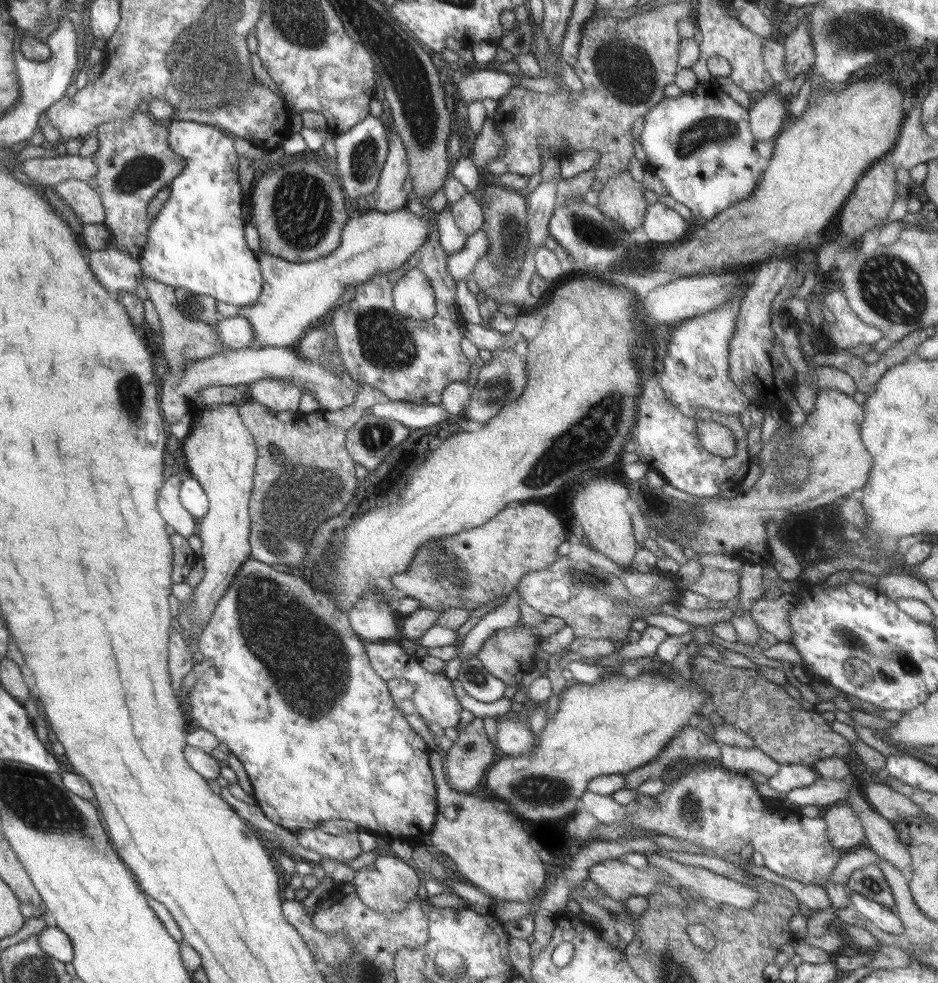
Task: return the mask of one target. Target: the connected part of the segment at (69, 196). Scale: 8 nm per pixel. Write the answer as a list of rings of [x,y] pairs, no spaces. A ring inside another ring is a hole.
[[[65,180],[53,186],[56,194],[74,210],[76,216],[86,224],[105,222],[105,205],[101,196],[84,180]]]

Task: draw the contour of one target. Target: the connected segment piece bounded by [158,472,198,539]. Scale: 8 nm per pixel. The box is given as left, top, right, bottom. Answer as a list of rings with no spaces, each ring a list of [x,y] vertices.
[[[176,472],[170,476],[170,482],[166,480],[163,484],[158,498],[158,502],[162,502],[160,504],[162,510],[159,511],[163,517],[166,517],[171,530],[187,539],[197,532],[198,519],[192,516],[181,503],[179,497],[180,482],[182,482],[180,474]]]

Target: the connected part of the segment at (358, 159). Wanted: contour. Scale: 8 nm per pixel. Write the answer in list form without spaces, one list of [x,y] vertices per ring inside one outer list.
[[[367,116],[348,132],[335,135],[334,144],[337,162],[333,167],[341,180],[342,188],[345,188],[346,196],[354,199],[368,196],[379,186],[384,160],[387,160],[386,154],[389,154],[386,126],[379,118]]]

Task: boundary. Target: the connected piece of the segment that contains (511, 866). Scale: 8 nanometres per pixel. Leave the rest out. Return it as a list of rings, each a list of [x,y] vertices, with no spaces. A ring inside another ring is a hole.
[[[439,748],[430,752],[430,769],[434,776],[434,784],[438,786],[439,812],[433,830],[422,836],[423,845],[430,850],[444,852],[450,856],[457,864],[458,872],[468,882],[472,882],[474,886],[482,890],[486,900],[493,900],[495,904],[500,902],[533,903],[534,898],[540,897],[542,894],[540,892],[548,886],[546,879],[551,877],[551,866],[544,866],[536,854],[537,848],[530,846],[530,834],[524,830],[522,819],[512,814],[510,810],[496,808],[494,806],[496,802],[492,802],[492,797],[482,799],[471,794],[454,792],[446,782],[442,768],[444,765],[444,753]]]

